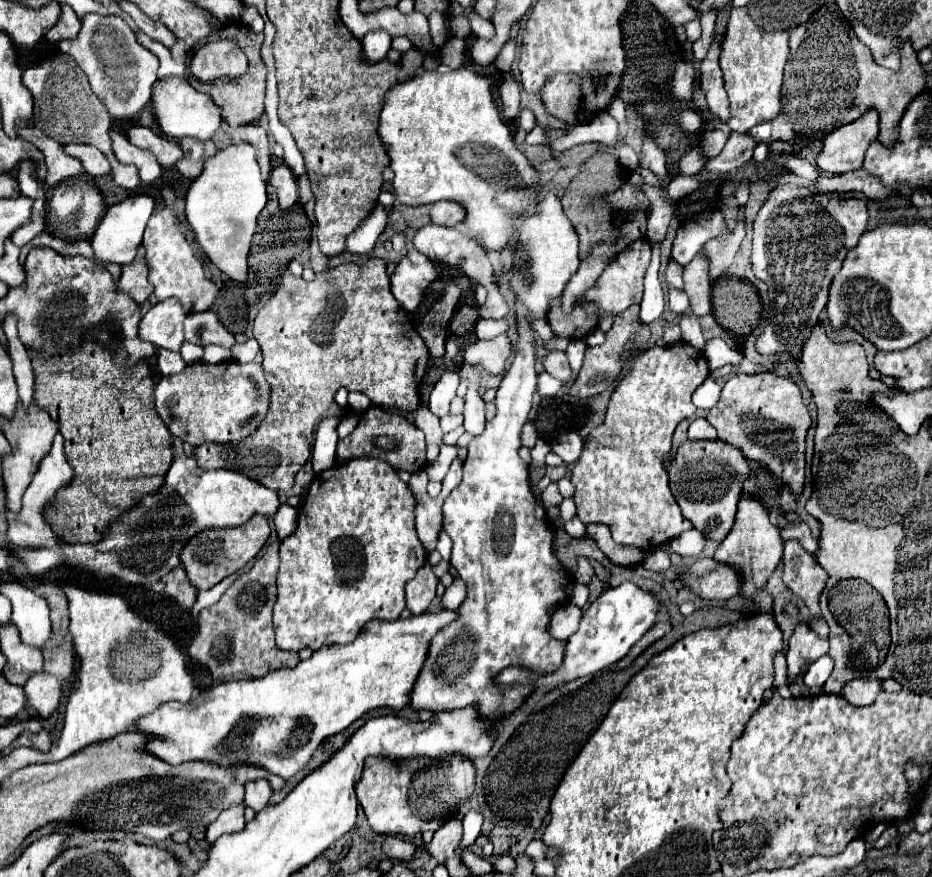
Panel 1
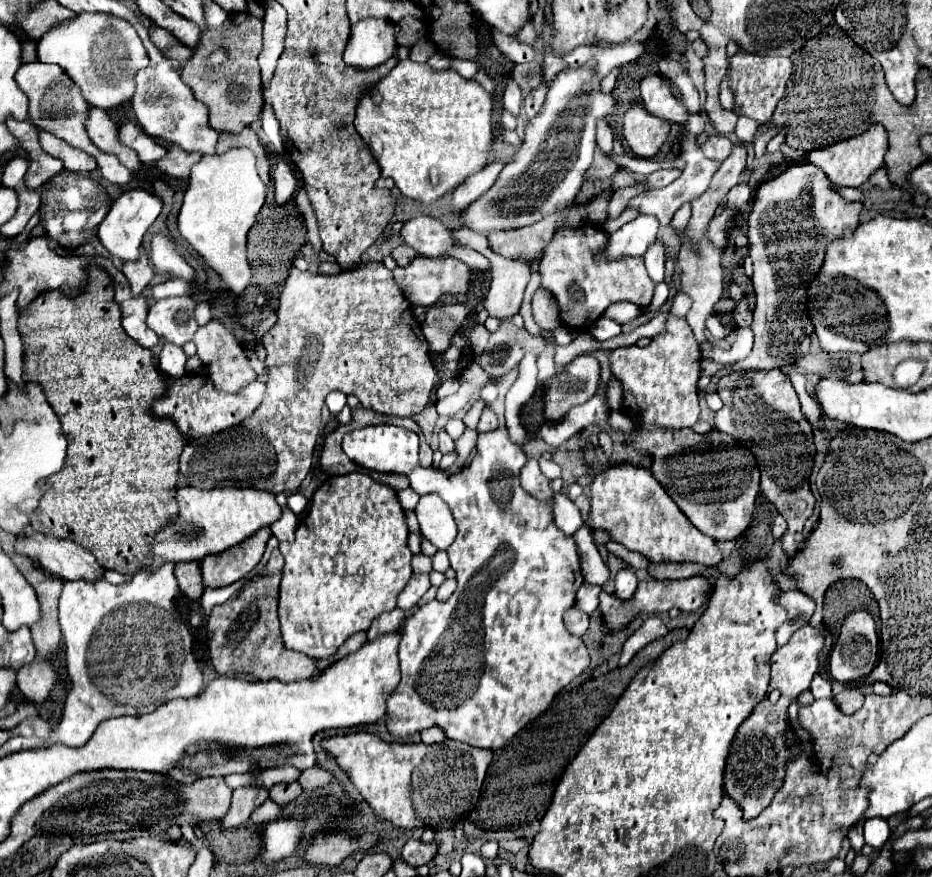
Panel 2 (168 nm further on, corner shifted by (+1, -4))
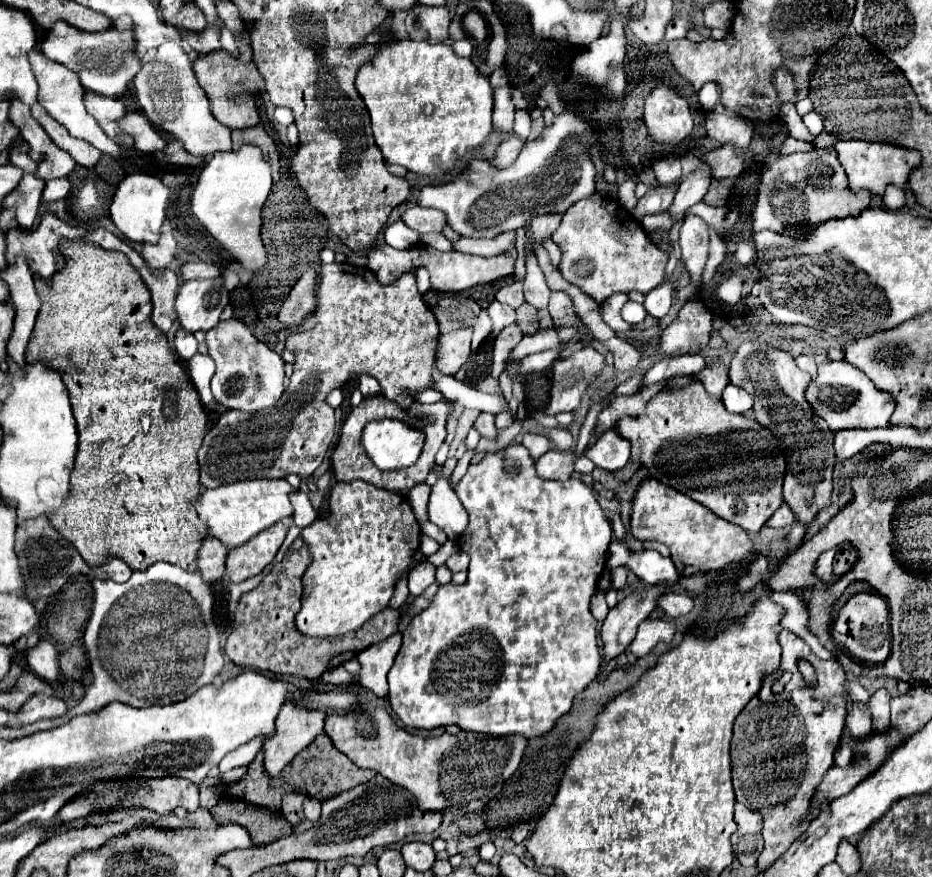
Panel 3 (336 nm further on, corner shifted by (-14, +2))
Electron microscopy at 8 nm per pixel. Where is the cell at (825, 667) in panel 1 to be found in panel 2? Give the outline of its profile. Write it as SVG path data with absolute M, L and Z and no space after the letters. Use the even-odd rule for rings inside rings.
M820 674L814 676L810 692L814 694L814 698L832 698L832 686L828 680L824 680Z

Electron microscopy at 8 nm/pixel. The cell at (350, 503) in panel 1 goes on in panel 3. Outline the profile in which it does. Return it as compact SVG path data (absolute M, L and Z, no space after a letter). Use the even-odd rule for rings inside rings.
M351 480L337 482L331 488L329 512L317 518L309 528L303 528L301 538L305 544L309 544L311 564L303 574L303 598L295 624L305 636L333 638L359 630L367 620L387 608L399 578L415 564L413 556L419 550L421 526L415 520L413 508L405 496L377 488L363 480Z

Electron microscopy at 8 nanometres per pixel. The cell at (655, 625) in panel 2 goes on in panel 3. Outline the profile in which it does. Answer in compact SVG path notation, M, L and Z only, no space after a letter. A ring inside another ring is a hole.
M649 618L649 620L643 620L639 624L639 630L637 630L637 636L635 640L631 642L631 652L641 658L645 656L657 642L671 642L675 634L675 624L673 622L667 622L667 620L655 620L655 618Z

